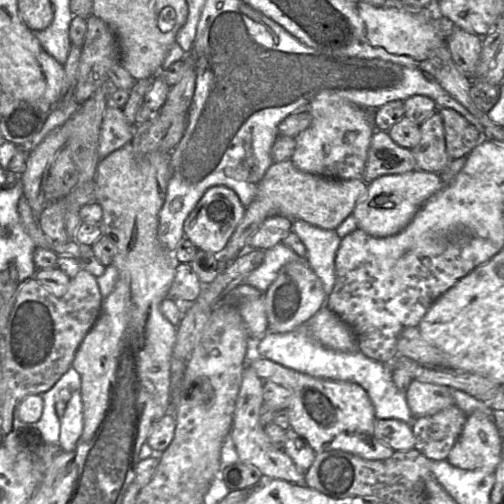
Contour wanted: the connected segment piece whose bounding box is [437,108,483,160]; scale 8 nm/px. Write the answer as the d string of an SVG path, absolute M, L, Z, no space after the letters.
M451 108L437 110L443 120L448 156L451 160L466 157L480 142L483 134L457 111Z

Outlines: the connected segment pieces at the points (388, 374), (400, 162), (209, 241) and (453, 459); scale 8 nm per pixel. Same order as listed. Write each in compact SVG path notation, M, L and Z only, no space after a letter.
M306 324L284 334L267 331L257 341L256 353L259 357L315 378L356 383L367 392L377 419L394 419L407 424L413 423L414 416L408 406L406 393L396 387L392 370L387 367L387 364L369 359L359 351L345 353L329 349L315 339Z
M375 130L370 146L363 181L371 183L384 175L396 175L416 170L412 150L396 144L387 131Z
M220 185L209 188L184 222L184 235L199 250L222 254L228 241L245 215L246 207L229 187Z
M473 412L447 461L463 470L493 471L502 461L502 451L503 437L492 416Z

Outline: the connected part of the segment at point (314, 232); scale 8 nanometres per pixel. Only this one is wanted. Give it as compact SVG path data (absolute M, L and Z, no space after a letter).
M294 220L291 231L304 243L306 260L322 282L326 297L335 285L335 257L341 238L336 230L326 230L303 220Z

